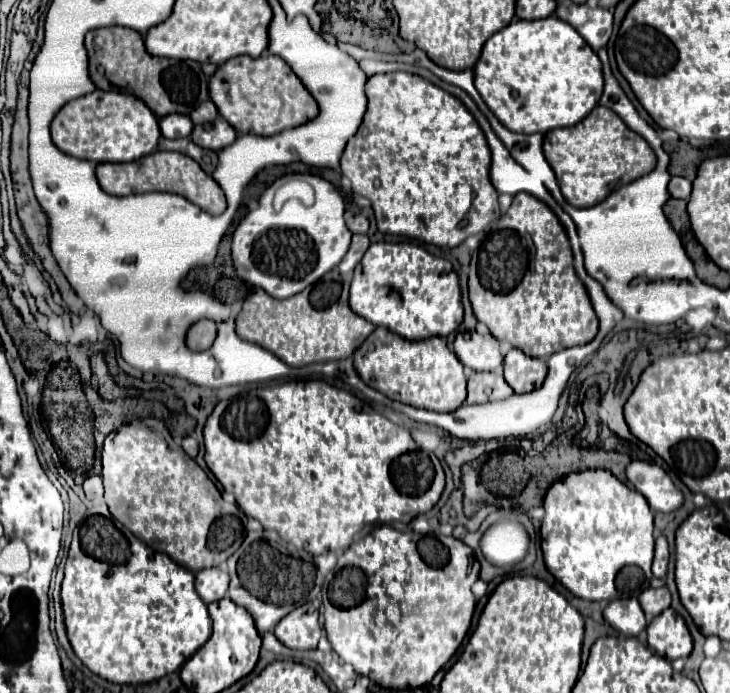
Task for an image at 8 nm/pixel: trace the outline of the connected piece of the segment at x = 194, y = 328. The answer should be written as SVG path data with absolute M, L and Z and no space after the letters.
M198 320L190 326L186 334L186 346L194 352L202 352L210 348L210 344L216 340L216 324L212 320Z

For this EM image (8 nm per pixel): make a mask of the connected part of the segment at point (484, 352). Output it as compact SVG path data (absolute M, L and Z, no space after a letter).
M458 332L454 338L454 352L458 360L478 372L490 372L502 366L502 354L498 340L492 334L478 332Z

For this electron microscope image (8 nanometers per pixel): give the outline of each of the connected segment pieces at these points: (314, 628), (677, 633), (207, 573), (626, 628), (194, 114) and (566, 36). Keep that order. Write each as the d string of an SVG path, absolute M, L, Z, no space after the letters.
M318 602L304 604L302 608L296 608L288 616L284 616L276 626L276 638L292 648L292 650L312 650L318 646L320 640L320 614L318 614Z
M672 608L656 616L652 624L648 624L646 632L648 646L662 658L676 660L686 658L692 652L692 636L684 620Z
M206 568L196 574L196 592L206 604L218 602L226 596L228 580L228 572L222 568Z
M636 598L610 602L604 610L604 618L626 636L638 636L646 628L646 618Z
M212 100L202 102L198 108L194 108L194 110L190 112L190 120L192 120L194 124L206 124L206 122L214 120L216 116L218 116L218 110L214 108L214 102L212 102Z
M548 16L542 20L514 20L496 32L482 48L474 66L474 84L494 116L512 132L546 132L558 126L574 126L598 104L602 96L602 64L596 52L570 24Z

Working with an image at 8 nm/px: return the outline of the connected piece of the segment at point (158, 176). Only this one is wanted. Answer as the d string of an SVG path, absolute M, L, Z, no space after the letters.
M152 152L136 162L130 164L98 164L96 178L104 192L114 196L126 196L126 194L140 194L140 192L172 192L188 198L196 206L200 206L208 214L222 214L226 210L226 198L222 188L214 182L212 176L208 176L194 160L190 160L186 154L180 152Z

